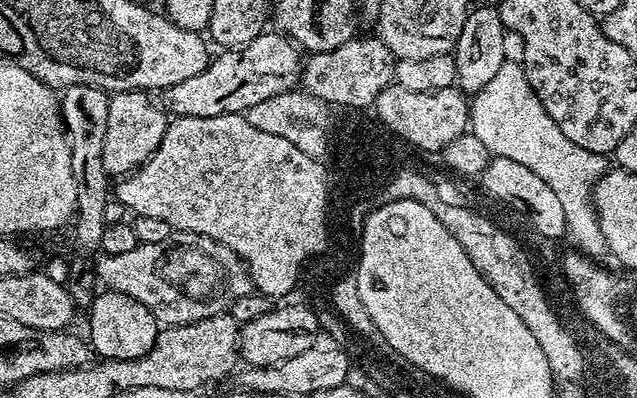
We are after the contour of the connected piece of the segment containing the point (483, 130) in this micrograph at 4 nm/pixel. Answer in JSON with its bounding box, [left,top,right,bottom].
[468,60,609,259]

